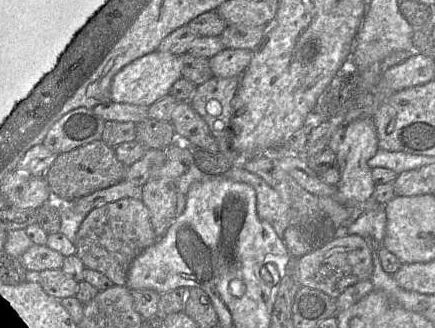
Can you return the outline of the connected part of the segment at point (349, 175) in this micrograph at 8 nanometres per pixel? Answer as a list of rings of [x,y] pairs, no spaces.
[[[359,118],[346,125],[339,125],[327,147],[336,155],[340,171],[340,179],[336,185],[338,191],[336,201],[345,204],[345,202],[361,203],[372,199],[375,184],[368,161],[380,148],[373,118]]]

